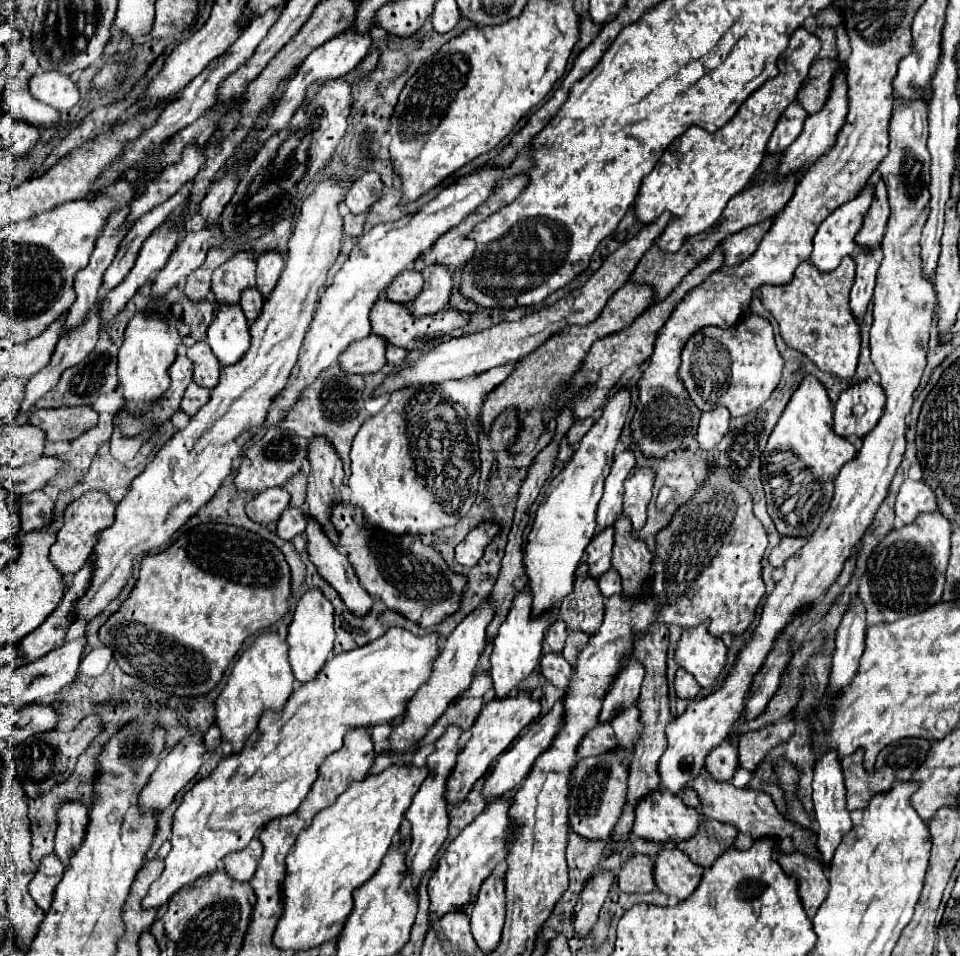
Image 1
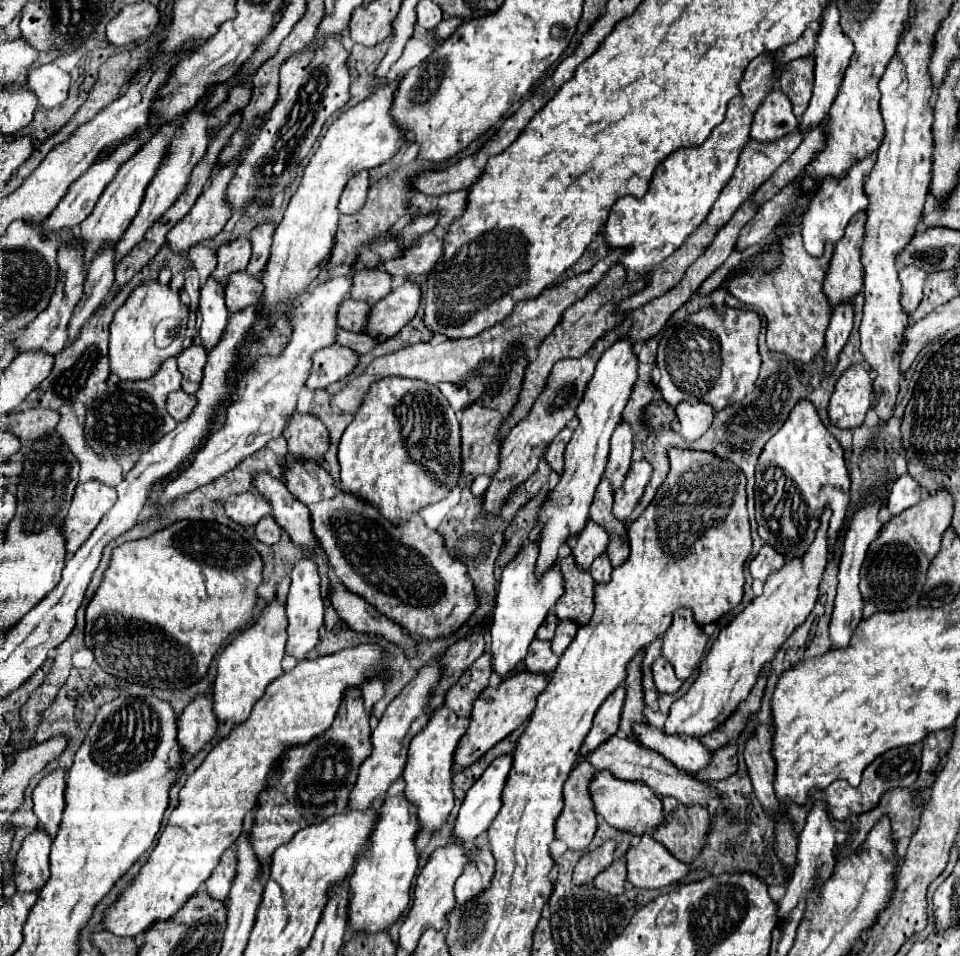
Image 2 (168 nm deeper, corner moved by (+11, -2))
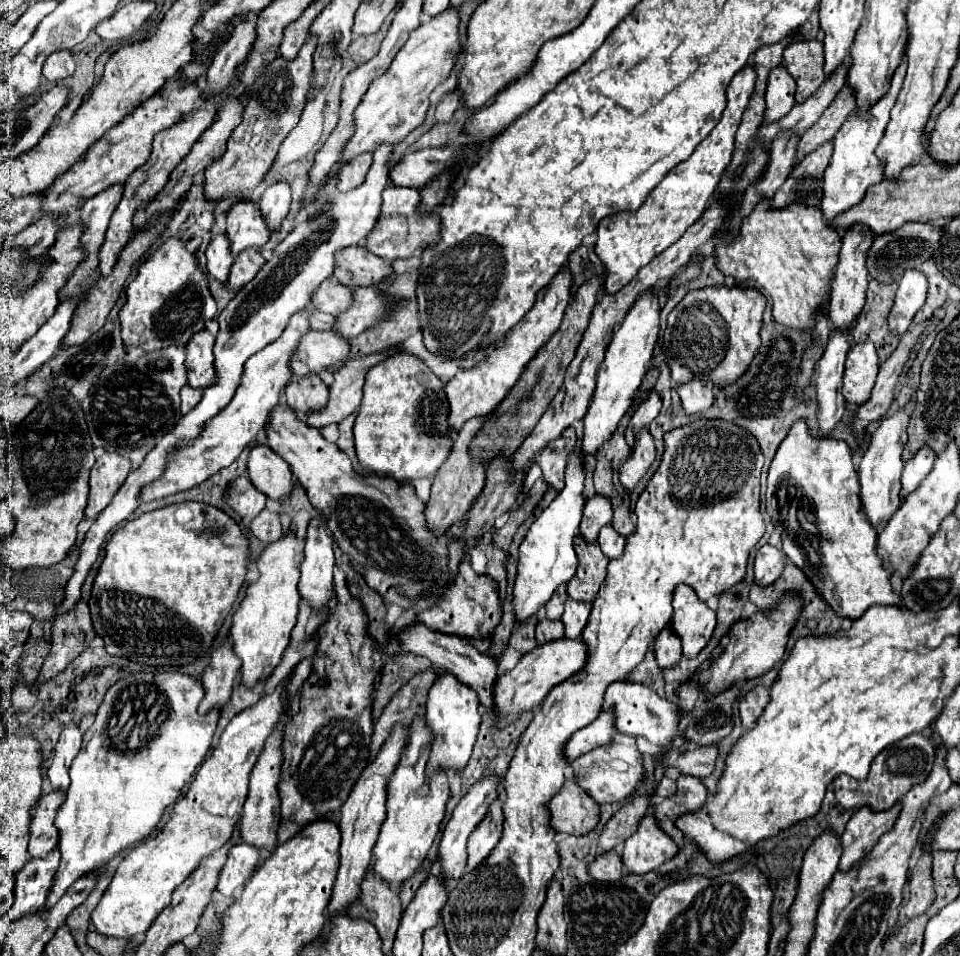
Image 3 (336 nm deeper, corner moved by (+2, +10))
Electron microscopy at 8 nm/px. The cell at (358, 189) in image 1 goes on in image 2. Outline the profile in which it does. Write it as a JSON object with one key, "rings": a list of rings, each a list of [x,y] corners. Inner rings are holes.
{"rings":[[[359,171],[359,175],[353,175],[341,193],[339,211],[347,213],[347,215],[359,211],[359,207],[363,207],[363,203],[367,199],[367,187],[369,187],[369,173],[367,171]]]}

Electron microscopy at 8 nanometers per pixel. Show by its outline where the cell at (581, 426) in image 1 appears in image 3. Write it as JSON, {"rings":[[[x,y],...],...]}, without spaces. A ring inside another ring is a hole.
{"rings":[[[560,447],[560,449],[544,449],[536,463],[542,469],[542,475],[546,479],[546,483],[554,489],[562,489],[564,487],[564,475],[566,475],[566,463],[568,463],[568,449]]]}

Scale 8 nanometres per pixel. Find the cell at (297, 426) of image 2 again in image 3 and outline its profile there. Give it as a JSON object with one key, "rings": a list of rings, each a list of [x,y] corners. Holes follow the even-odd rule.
{"rings":[[[308,375],[290,381],[284,393],[288,407],[298,417],[306,417],[308,411],[322,411],[328,403],[328,387],[318,375]]]}

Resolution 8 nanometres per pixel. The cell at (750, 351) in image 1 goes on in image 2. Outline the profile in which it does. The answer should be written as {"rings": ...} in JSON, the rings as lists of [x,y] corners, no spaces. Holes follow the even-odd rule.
{"rings":[[[711,305],[663,329],[657,347],[657,367],[661,371],[659,389],[669,405],[675,407],[679,403],[675,411],[681,423],[681,435],[687,441],[697,439],[711,427],[713,409],[719,411],[731,403],[737,403],[743,395],[751,393],[751,387],[755,387],[761,367],[757,351],[759,327],[761,319],[755,311]]]}

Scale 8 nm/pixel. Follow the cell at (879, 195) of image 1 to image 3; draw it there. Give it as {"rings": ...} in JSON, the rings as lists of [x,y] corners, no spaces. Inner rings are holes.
{"rings":[[[862,223],[852,225],[850,229],[846,229],[844,237],[842,237],[842,249],[840,249],[840,259],[836,265],[836,273],[832,279],[832,293],[830,293],[830,305],[828,305],[828,315],[832,321],[834,329],[844,329],[844,327],[852,327],[852,323],[856,321],[856,315],[860,313],[864,299],[866,299],[866,289],[868,289],[868,269],[866,269],[866,257],[868,257],[868,249],[874,243],[874,235],[868,227],[864,227]]]}

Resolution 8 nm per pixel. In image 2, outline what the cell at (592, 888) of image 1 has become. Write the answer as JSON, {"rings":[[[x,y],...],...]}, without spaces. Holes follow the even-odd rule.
{"rings":[[[607,839],[603,845],[599,845],[593,851],[587,851],[575,865],[575,873],[573,873],[573,881],[577,885],[585,885],[591,883],[595,875],[599,875],[599,871],[603,871],[605,867],[609,867],[613,863],[613,851],[615,851],[617,843],[613,839]]]}

